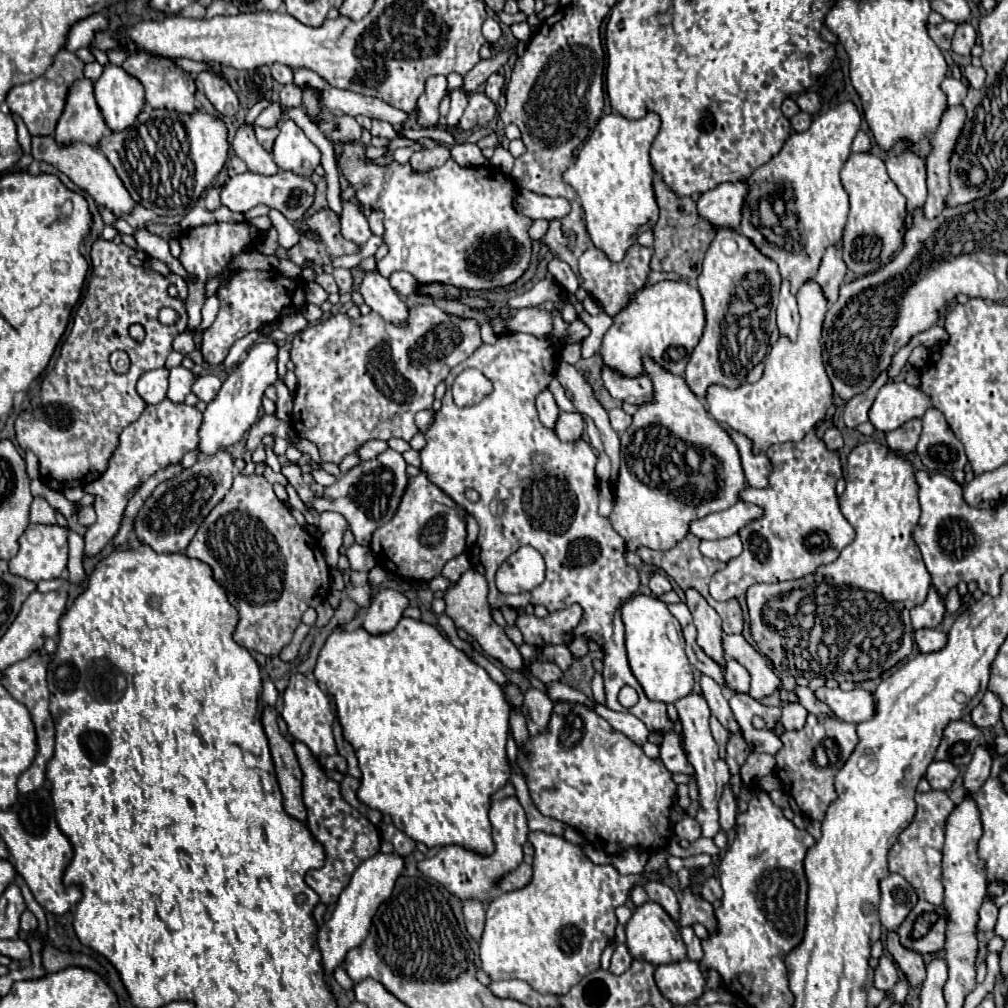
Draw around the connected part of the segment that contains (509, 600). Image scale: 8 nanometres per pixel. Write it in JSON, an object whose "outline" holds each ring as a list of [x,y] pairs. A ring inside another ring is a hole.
{"outline":[[[552,312],[552,316],[554,332],[550,338],[536,338],[520,332],[502,334],[496,344],[482,344],[470,358],[450,370],[442,408],[436,412],[434,424],[424,434],[426,446],[420,450],[422,470],[432,484],[444,490],[478,520],[478,548],[474,544],[470,550],[470,564],[480,570],[488,582],[490,606],[522,610],[528,604],[540,604],[552,614],[566,606],[580,604],[584,614],[578,626],[570,630],[570,636],[594,640],[604,650],[602,676],[606,706],[616,712],[634,714],[650,732],[676,732],[682,736],[682,724],[668,718],[664,702],[646,698],[628,664],[625,627],[618,610],[620,604],[638,590],[640,576],[638,570],[624,560],[626,542],[622,536],[612,530],[608,518],[598,514],[598,478],[594,474],[596,452],[584,438],[562,442],[554,430],[542,426],[534,406],[536,394],[542,392],[554,376],[558,348],[568,342],[578,342],[588,334],[588,328],[580,320],[566,326],[560,312]],[[466,368],[484,372],[494,384],[494,390],[480,404],[456,408],[450,386]],[[466,488],[474,488],[480,494],[480,500],[466,500]],[[526,544],[542,554],[546,562],[546,580],[530,592],[504,596],[494,586],[494,574],[512,552]],[[626,684],[636,688],[640,696],[638,704],[632,708],[624,708],[618,702],[618,690]]]}

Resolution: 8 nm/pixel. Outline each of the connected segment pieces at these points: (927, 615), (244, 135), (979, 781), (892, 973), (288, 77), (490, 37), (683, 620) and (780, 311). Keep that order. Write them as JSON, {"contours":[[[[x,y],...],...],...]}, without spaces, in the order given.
{"contours":[[[[930,586],[926,602],[912,608],[912,626],[914,626],[914,630],[918,630],[918,628],[936,628],[944,620],[944,612],[946,612],[944,598],[938,594],[938,590],[934,590],[934,586]]],[[[242,126],[236,132],[236,136],[232,140],[232,148],[234,148],[236,156],[246,162],[250,172],[256,172],[262,176],[272,176],[278,172],[278,166],[276,166],[272,154],[268,150],[264,150],[264,146],[256,140],[252,126]]],[[[982,744],[976,748],[972,762],[968,764],[968,770],[964,774],[964,790],[976,794],[990,776],[990,766],[992,766],[992,750],[986,744]]],[[[882,956],[880,958],[880,966],[876,968],[876,974],[874,974],[874,986],[878,990],[886,992],[886,996],[892,996],[892,990],[894,990],[898,980],[900,980],[900,976],[898,976],[896,964],[890,958]]],[[[276,62],[276,64],[270,66],[270,70],[272,70],[272,78],[276,82],[280,82],[280,84],[290,84],[292,82],[292,70],[288,66]]],[[[488,16],[488,18],[486,18],[486,22],[484,22],[484,26],[482,26],[482,34],[484,34],[484,38],[486,38],[490,44],[494,44],[494,42],[500,38],[500,24],[498,24],[498,20],[496,20],[494,16]]],[[[678,602],[678,604],[668,604],[668,608],[670,608],[672,616],[680,622],[680,626],[682,626],[682,628],[686,628],[686,626],[692,622],[692,614],[684,602]]],[[[782,280],[782,288],[780,288],[780,302],[776,308],[776,318],[778,318],[778,330],[780,336],[784,338],[796,338],[798,334],[798,306],[796,306],[796,298],[790,294],[790,284],[786,280]]]]}

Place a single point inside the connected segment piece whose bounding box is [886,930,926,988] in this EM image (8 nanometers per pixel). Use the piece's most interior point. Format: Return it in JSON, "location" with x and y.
{"location":[912,964]}

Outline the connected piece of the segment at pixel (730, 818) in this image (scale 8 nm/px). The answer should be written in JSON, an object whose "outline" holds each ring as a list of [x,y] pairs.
{"outline":[[[728,782],[724,786],[724,792],[722,792],[722,798],[720,798],[720,804],[718,804],[718,812],[720,812],[720,826],[724,832],[728,832],[734,822],[736,822],[736,798],[734,798],[734,792],[732,792],[732,784]]]}

